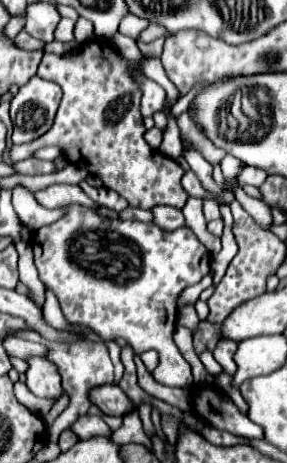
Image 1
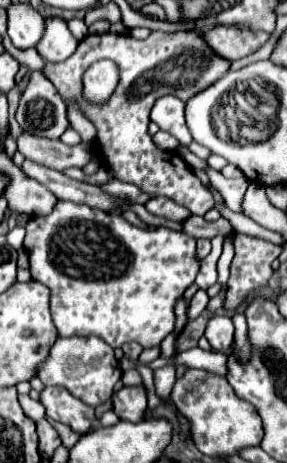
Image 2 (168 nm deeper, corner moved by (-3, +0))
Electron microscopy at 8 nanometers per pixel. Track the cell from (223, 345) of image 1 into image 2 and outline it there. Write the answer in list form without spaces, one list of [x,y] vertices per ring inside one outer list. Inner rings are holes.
[[[215,315],[207,323],[205,337],[215,351],[229,351],[233,345],[233,321],[229,315]]]

